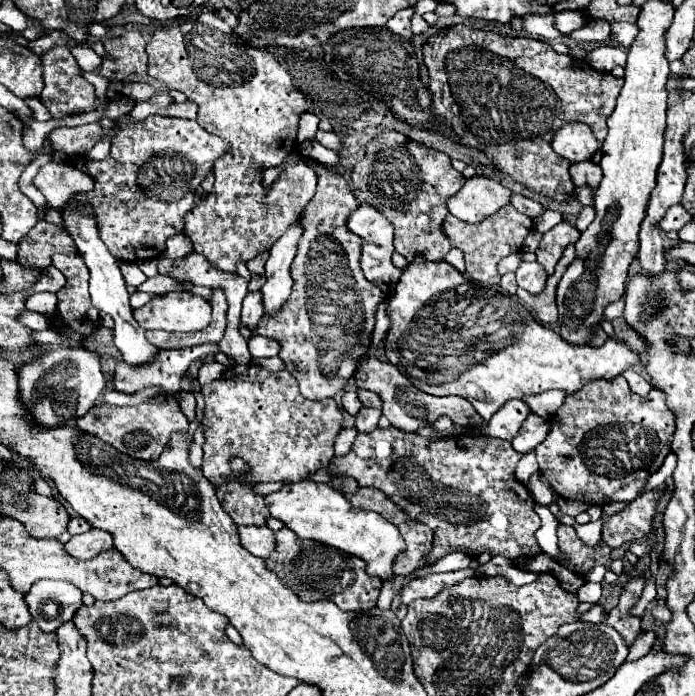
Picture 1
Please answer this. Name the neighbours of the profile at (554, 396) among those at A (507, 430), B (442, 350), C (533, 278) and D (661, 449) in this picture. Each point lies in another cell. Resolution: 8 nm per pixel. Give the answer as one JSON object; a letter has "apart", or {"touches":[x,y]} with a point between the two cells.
{"A":{"touches":[525,404]},"B":{"touches":[544,391]},"C":"apart","D":{"touches":[559,407]}}

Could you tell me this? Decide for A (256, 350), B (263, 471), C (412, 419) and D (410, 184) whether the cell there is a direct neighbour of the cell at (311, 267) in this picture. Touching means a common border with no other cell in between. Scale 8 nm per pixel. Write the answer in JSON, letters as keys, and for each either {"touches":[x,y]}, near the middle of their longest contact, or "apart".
{"A":{"touches":[273,338]},"B":{"touches":[299,389]},"C":{"touches":[356,367]},"D":{"touches":[355,197]}}

